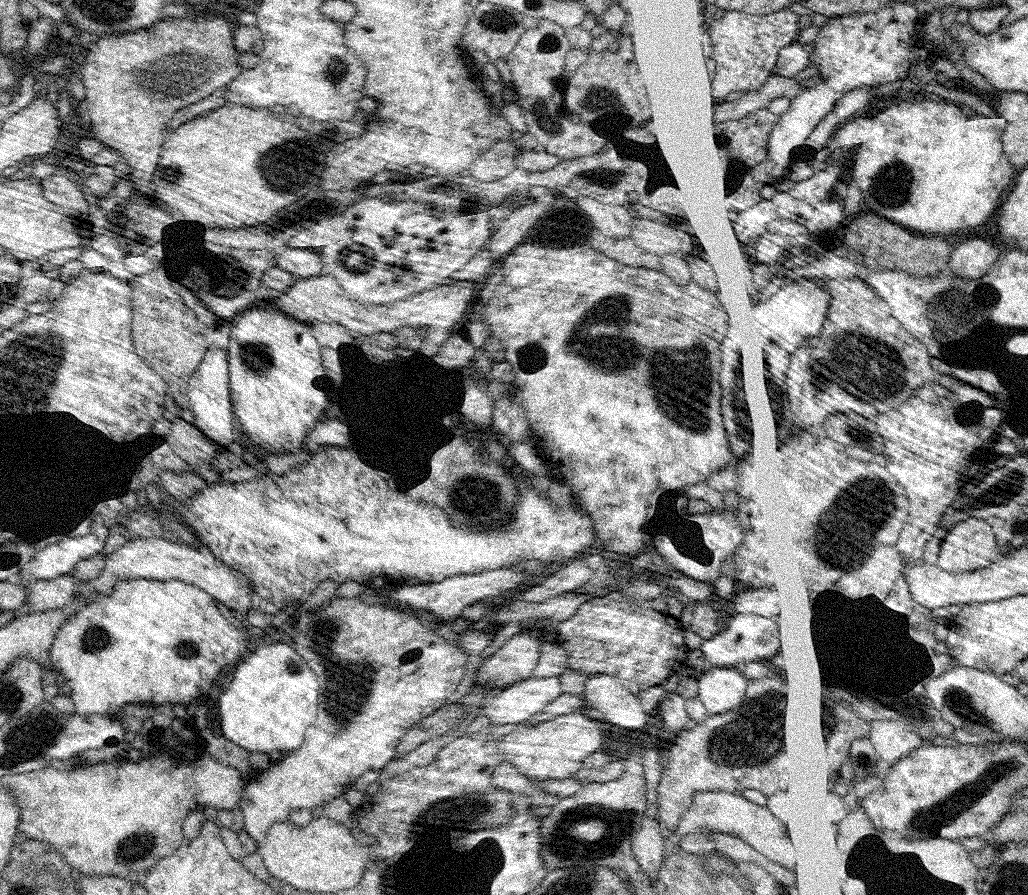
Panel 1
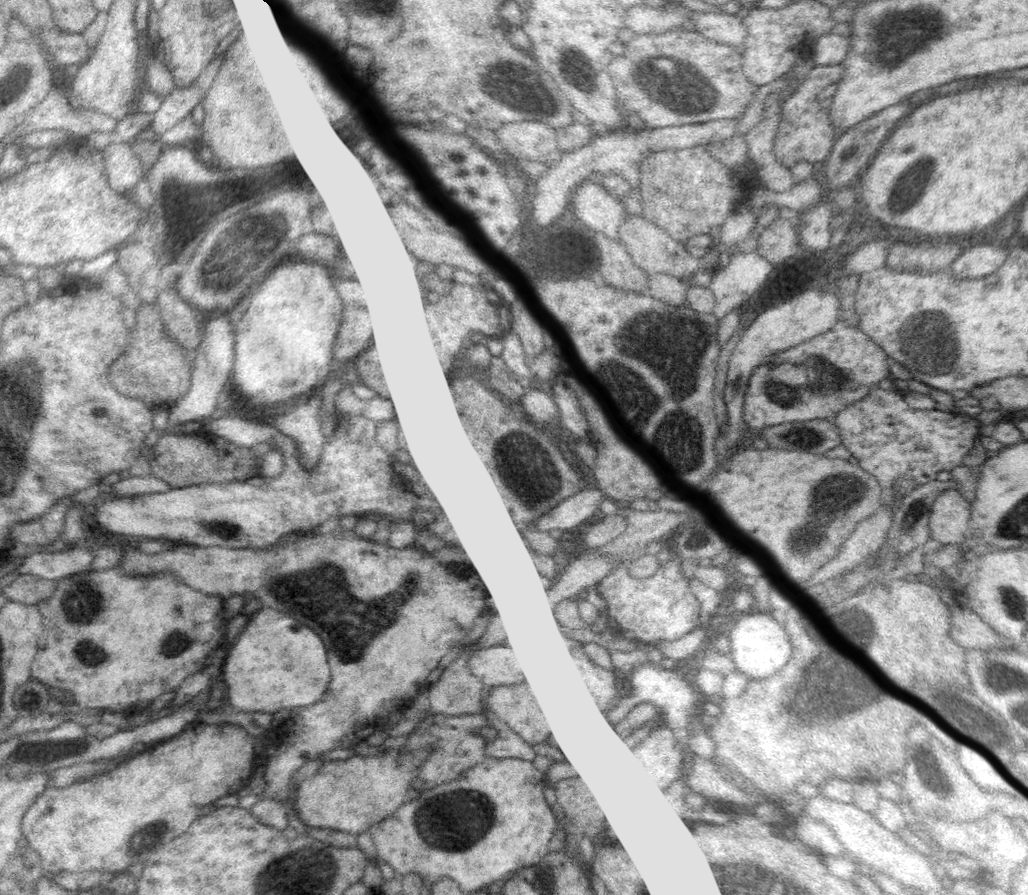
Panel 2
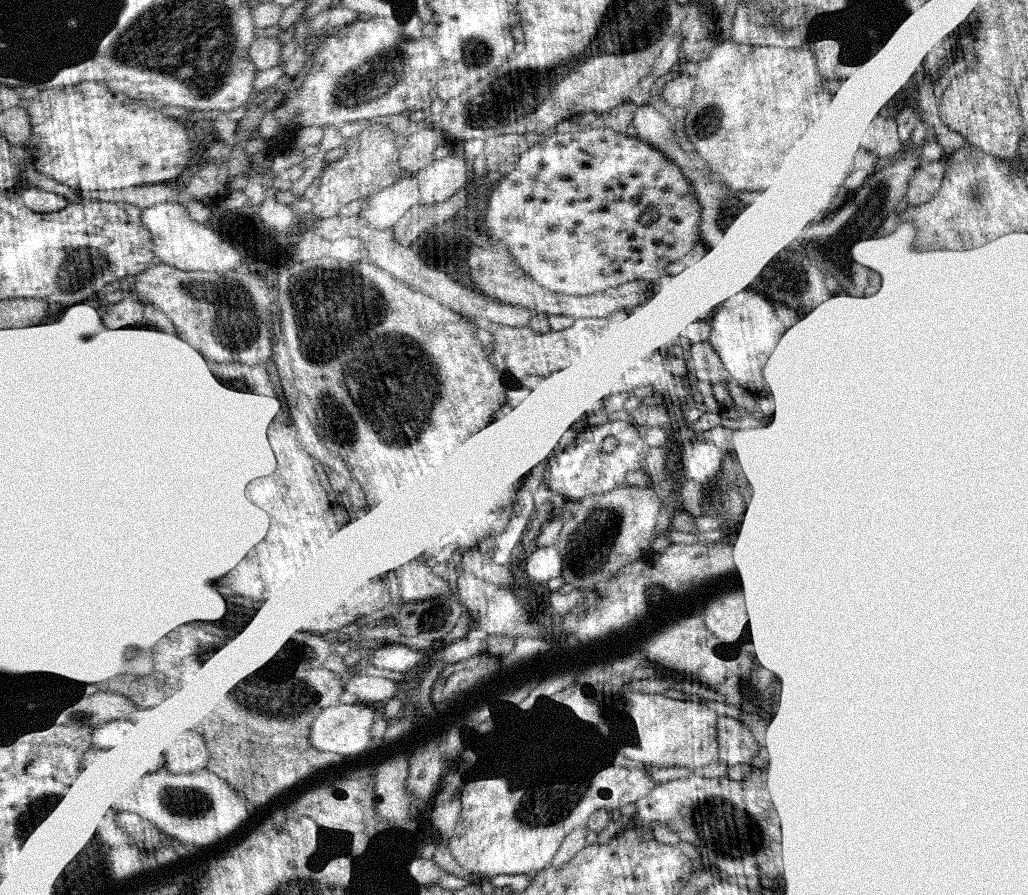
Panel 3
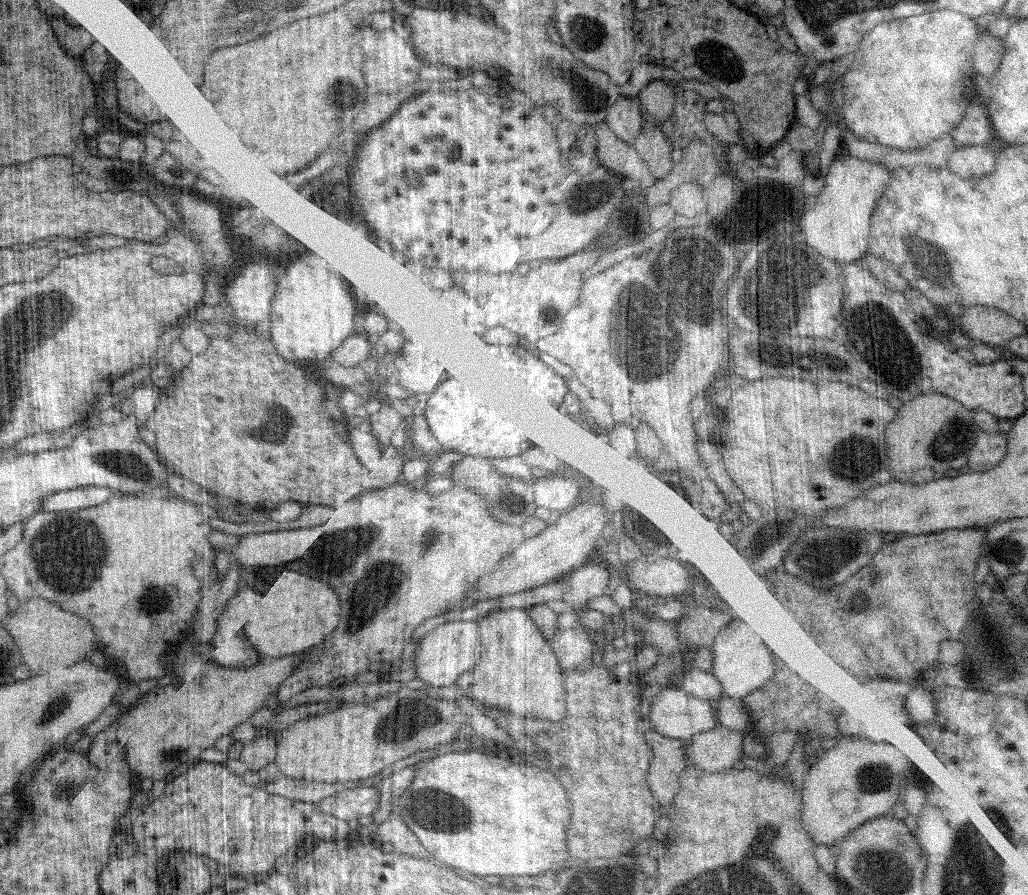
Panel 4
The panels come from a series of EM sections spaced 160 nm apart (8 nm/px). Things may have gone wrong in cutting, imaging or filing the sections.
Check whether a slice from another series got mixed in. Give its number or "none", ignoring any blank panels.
none

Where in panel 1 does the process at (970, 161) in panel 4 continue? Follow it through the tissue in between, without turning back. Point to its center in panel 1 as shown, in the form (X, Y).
(970, 259)

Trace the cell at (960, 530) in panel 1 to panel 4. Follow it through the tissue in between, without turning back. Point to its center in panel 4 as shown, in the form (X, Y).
(991, 448)

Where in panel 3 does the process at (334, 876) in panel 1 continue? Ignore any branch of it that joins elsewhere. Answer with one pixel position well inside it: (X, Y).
(661, 730)

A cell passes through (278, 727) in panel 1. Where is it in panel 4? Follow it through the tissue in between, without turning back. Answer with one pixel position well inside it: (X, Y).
(286, 612)

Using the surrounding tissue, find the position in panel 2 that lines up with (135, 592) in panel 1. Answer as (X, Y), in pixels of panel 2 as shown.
(115, 615)

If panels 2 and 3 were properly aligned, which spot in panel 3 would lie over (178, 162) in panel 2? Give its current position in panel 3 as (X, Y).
(867, 206)

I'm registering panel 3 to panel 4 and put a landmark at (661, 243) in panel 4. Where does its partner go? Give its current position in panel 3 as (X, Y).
(367, 276)

